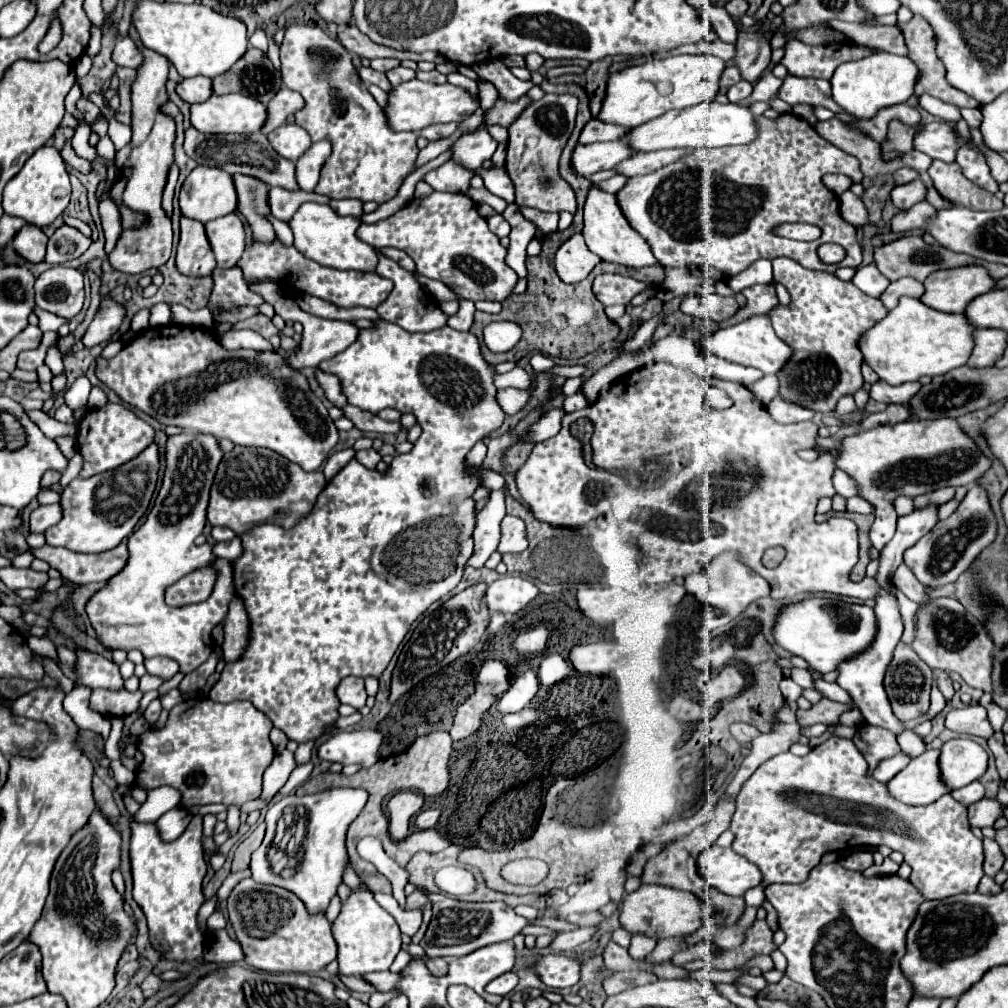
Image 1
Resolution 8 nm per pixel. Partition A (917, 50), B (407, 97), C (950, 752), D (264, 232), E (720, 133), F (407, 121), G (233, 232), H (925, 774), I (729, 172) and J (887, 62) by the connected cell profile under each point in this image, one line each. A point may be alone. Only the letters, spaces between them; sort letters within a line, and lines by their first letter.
A
B F
C
D
E
G
H
I
J

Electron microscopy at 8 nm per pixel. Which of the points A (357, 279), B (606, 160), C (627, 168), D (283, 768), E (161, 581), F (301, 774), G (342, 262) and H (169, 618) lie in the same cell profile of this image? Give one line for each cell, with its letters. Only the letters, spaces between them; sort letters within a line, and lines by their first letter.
A
B
C
D
E H
F
G

